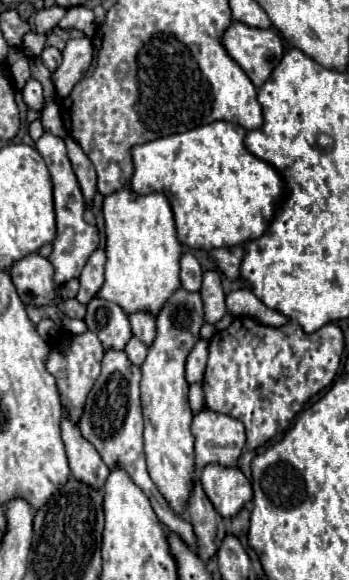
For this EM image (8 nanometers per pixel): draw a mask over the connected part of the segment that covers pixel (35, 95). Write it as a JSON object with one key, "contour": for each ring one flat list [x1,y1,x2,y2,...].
{"contour":[[34,78,28,80,26,88,22,90,22,96,24,96,24,102,28,104,28,108,32,110,42,110,44,108,44,96,42,96,42,84]]}

